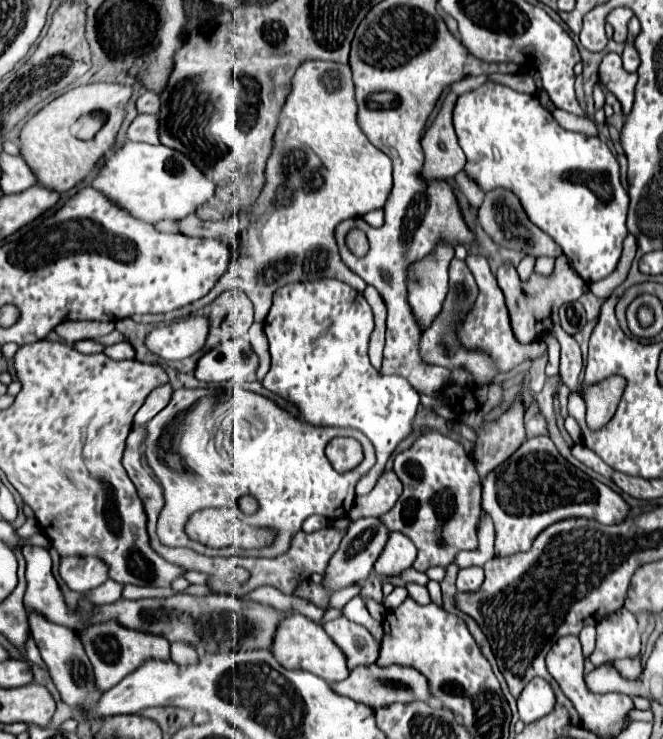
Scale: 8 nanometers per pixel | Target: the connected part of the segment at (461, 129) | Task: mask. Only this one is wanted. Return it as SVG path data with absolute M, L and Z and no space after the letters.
M490 80L458 98L454 106L454 130L466 154L466 176L482 192L496 188L510 190L520 200L528 220L548 236L554 236L554 242L562 248L570 266L586 284L606 278L616 268L622 252L622 240L628 234L624 220L630 200L620 184L618 162L600 138L564 130L540 104L538 96L518 94L512 88Z

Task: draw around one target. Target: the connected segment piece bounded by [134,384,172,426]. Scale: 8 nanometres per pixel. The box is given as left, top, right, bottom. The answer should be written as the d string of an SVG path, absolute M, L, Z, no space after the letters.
M166 384L166 386L162 386L162 388L156 388L154 392L150 392L150 396L148 396L146 402L142 404L142 408L136 412L134 424L136 424L136 426L142 426L142 424L146 424L146 420L150 420L152 416L156 416L156 414L168 404L170 394L172 394L170 384Z

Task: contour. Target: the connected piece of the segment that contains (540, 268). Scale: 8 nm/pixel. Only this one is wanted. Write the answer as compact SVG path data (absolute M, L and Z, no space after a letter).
M536 258L536 264L534 264L534 272L540 274L540 276L550 276L554 270L554 258Z

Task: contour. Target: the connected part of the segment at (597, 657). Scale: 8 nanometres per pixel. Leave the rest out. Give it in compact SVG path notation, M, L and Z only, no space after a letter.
M620 610L596 624L596 650L590 656L594 666L602 666L616 658L636 658L640 654L638 622L628 610Z

